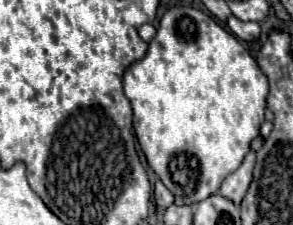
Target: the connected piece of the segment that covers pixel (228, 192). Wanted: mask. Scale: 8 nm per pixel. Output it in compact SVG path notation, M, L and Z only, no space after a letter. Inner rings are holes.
M250 151L246 155L246 159L242 161L242 165L234 173L230 173L230 177L226 177L226 181L220 187L220 195L230 199L234 205L240 205L240 201L244 199L244 195L248 191L248 185L252 181L254 161L256 161L256 155L254 155L254 151Z

